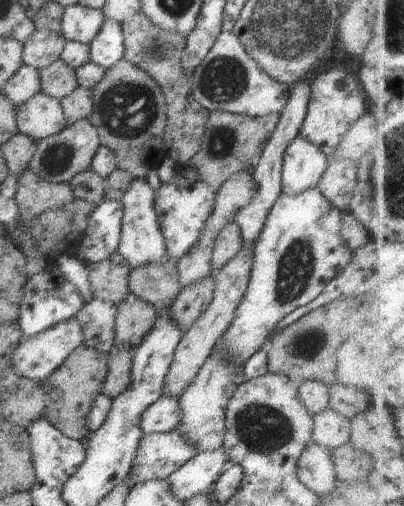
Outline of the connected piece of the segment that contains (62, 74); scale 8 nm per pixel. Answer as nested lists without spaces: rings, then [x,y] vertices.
[[[61,59],[49,64],[45,69],[39,69],[42,92],[52,98],[60,100],[71,95],[80,85],[77,83],[75,70],[67,67]]]

